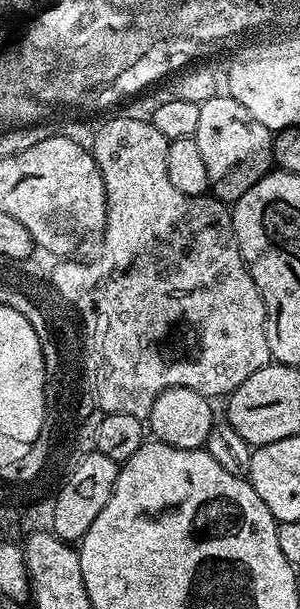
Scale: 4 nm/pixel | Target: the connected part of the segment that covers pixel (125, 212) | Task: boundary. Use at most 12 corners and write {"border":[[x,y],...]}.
{"border":[[117,114],[105,241],[51,288],[148,417],[270,363],[232,211]]}

